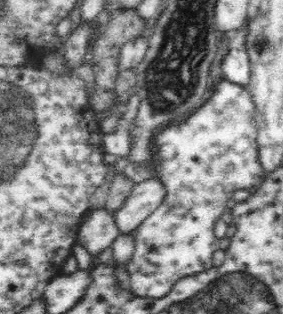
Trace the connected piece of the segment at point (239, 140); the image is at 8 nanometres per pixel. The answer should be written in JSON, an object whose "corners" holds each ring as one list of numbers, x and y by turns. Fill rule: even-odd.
{"corners":[[221,80,221,82,213,88,213,92,210,93,209,98,205,100,200,107,194,109,188,117,185,117,177,125,169,125,169,128,165,128,163,132,159,132,159,135,153,138,153,143,155,143,155,155,157,155,157,158,155,158,157,178,165,183,167,194,165,194,166,196,163,203,153,212,150,212,149,216,146,216,145,220,142,220,142,223,133,231,133,235,135,235,135,252,133,252,131,262,127,264,130,293,145,298,161,298,172,289,172,286,180,278,194,275,213,266,213,253,220,249,222,243,214,234,214,229,212,228,213,221,217,217,221,217,225,212,227,208,226,205,236,190,247,189,252,186,257,187,265,180,266,173,262,171,261,165,258,163,255,114,255,105,247,87,239,86,230,80]]}

